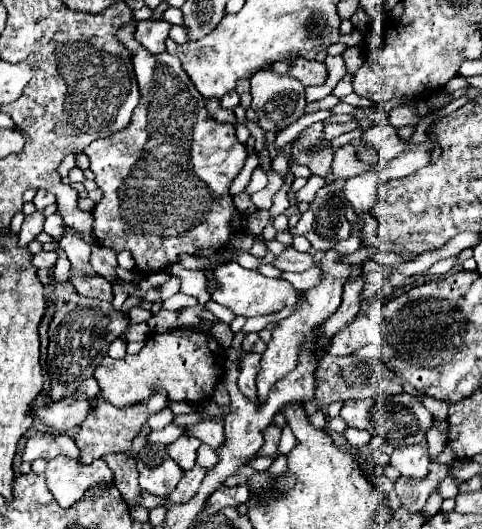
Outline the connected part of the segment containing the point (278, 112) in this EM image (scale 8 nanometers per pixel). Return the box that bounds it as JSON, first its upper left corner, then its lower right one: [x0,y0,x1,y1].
[250,70,304,132]

